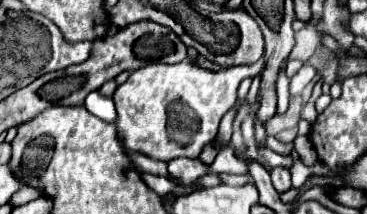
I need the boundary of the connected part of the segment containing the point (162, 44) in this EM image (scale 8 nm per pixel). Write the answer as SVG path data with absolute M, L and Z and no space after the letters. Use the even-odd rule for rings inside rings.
M148 20L130 24L126 28L120 28L118 34L114 34L114 36L106 36L104 40L96 40L94 42L94 48L92 48L92 56L84 64L72 66L70 74L72 76L84 74L86 80L84 80L82 88L78 88L70 96L62 98L58 104L82 104L84 98L92 90L98 90L104 82L116 78L124 70L138 70L138 68L148 66L148 64L154 64L154 62L178 64L182 60L186 60L186 56L188 56L186 54L186 46L182 44L182 40L170 28L164 28L164 26L160 26L156 22L148 22Z

